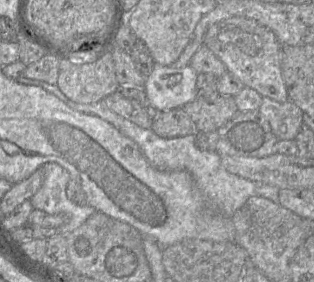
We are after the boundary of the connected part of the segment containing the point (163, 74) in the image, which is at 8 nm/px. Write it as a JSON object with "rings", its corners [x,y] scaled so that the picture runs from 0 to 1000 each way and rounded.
{"rings":[[[494,223],[459,301],[478,390],[535,394],[615,358],[627,344],[624,280],[627,259],[605,230],[564,241]]]}

